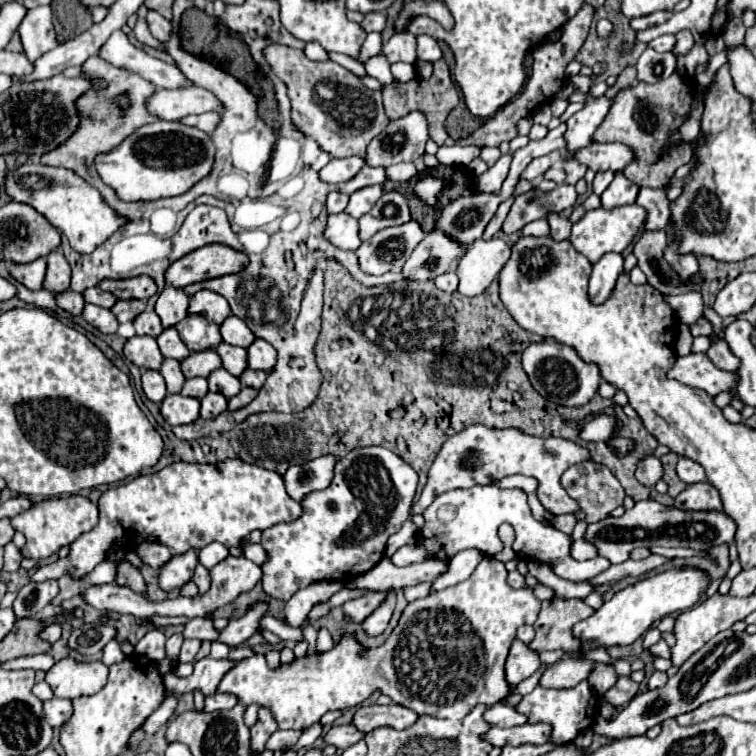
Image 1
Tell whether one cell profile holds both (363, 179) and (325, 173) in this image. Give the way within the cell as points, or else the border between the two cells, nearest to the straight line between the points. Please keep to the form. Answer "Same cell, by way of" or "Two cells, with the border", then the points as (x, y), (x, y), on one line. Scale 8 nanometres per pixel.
Two cells, with the border (338, 187), (341, 184), (346, 183), (346, 181), (352, 180), (352, 177), (355, 177), (360, 172), (360, 169), (364, 168), (365, 164)

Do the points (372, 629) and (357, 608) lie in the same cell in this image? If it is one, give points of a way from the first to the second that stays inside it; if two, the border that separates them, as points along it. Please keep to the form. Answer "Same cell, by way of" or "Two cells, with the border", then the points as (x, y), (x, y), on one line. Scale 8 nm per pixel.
Two cells, with the border (362, 624), (380, 605), (382, 605), (382, 603), (385, 601), (385, 598), (387, 597), (387, 594)

